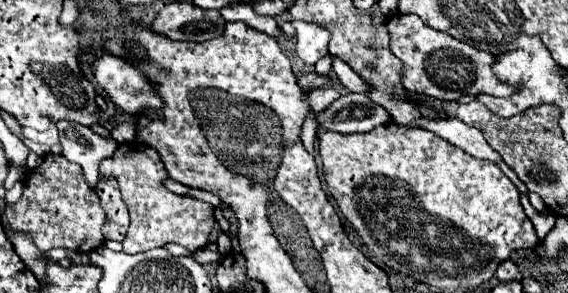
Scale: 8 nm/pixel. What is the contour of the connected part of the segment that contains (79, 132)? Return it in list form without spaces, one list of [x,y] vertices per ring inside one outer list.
[[[59,122],[57,128],[63,156],[85,170],[87,184],[97,184],[99,176],[95,174],[95,162],[111,156],[119,148],[119,142],[115,138],[95,134],[91,128],[77,122]]]

